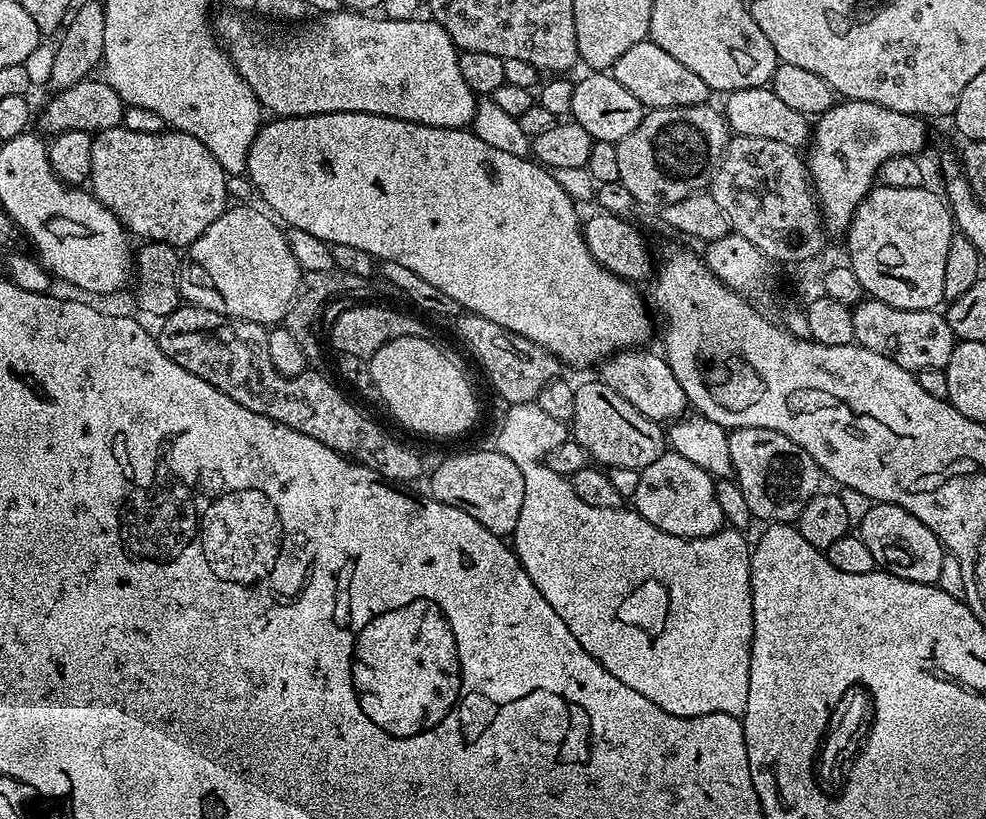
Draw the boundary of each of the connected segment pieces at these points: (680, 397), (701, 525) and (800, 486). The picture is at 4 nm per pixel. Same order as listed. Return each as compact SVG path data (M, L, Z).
M625 350L609 356L599 365L598 376L610 390L622 394L638 414L646 414L648 420L671 422L679 420L689 411L690 405L682 386L678 386L678 378L674 378L674 370L670 370L667 360L659 351Z
M666 450L650 466L639 469L639 473L638 486L630 500L636 503L635 512L646 518L652 528L693 540L715 536L725 527L722 506L718 506L716 480L704 468L682 458L682 454Z
M734 428L728 433L728 441L734 479L746 497L746 506L750 506L753 517L768 524L799 521L806 502L810 502L822 488L822 473L814 458L810 458L798 442L790 442L786 434L778 434L778 430Z

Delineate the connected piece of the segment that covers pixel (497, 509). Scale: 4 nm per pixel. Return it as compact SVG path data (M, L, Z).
M495 450L448 456L432 472L431 499L470 514L470 518L482 522L486 530L501 538L515 533L518 514L522 514L522 494L526 494L522 470L518 470L510 458Z

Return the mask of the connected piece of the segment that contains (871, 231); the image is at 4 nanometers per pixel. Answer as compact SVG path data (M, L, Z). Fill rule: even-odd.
M883 186L873 187L866 193L863 202L857 206L852 221L848 223L847 263L858 274L865 293L873 300L881 300L902 310L933 310L941 307L944 300L942 278L946 275L946 253L954 235L952 209L943 195L931 192L925 186L914 190L894 190Z

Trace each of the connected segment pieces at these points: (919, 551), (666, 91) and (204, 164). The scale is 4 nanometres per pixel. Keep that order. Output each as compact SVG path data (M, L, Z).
M873 503L866 518L858 522L858 535L866 542L870 554L874 554L877 569L919 584L939 581L946 549L929 528L922 526L914 514L902 510L902 506Z
M651 38L630 46L630 50L622 54L622 58L613 62L610 74L618 82L622 82L622 86L626 86L626 90L630 90L630 94L634 94L634 98L638 98L638 102L642 102L648 110L692 107L708 104L710 100L706 82L702 82L702 78L698 78L694 70L686 70L686 66L682 66L678 58L666 54L666 50L662 50L662 46L658 46Z
M121 126L97 132L92 137L90 191L120 219L133 237L141 236L141 241L187 249L229 207L228 183L230 177L218 158L214 158L198 138L185 132L165 130L157 134Z

